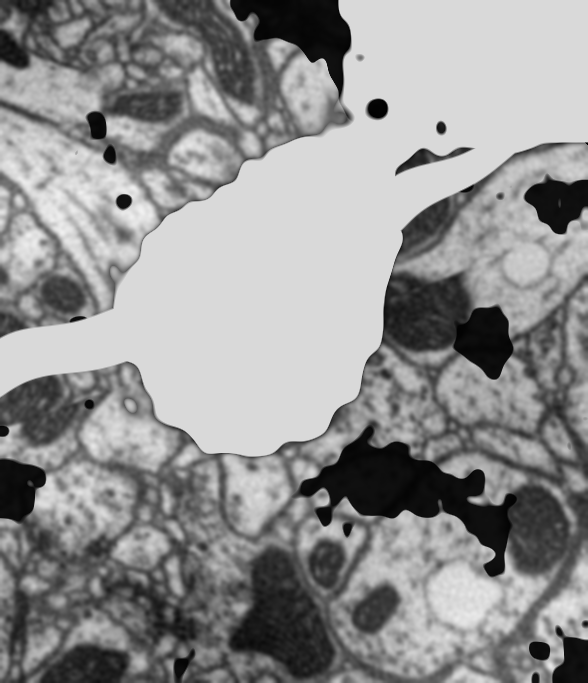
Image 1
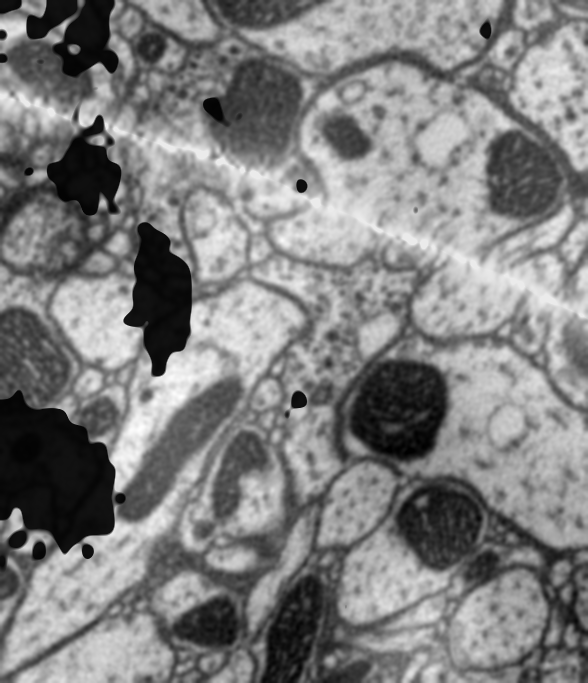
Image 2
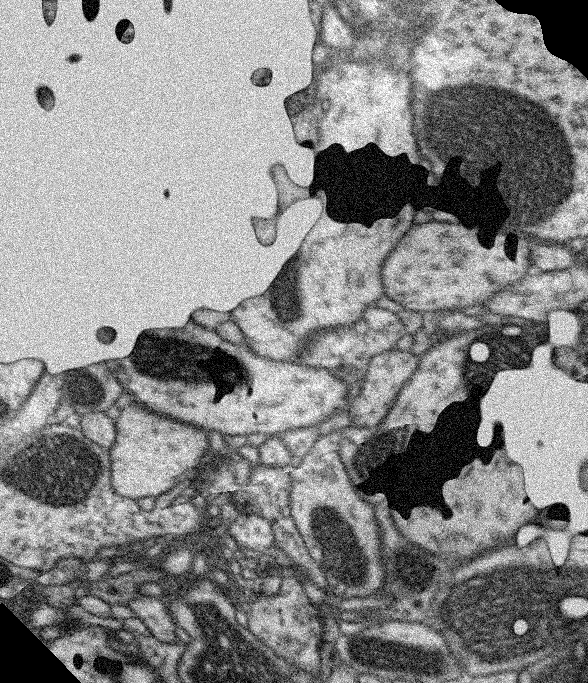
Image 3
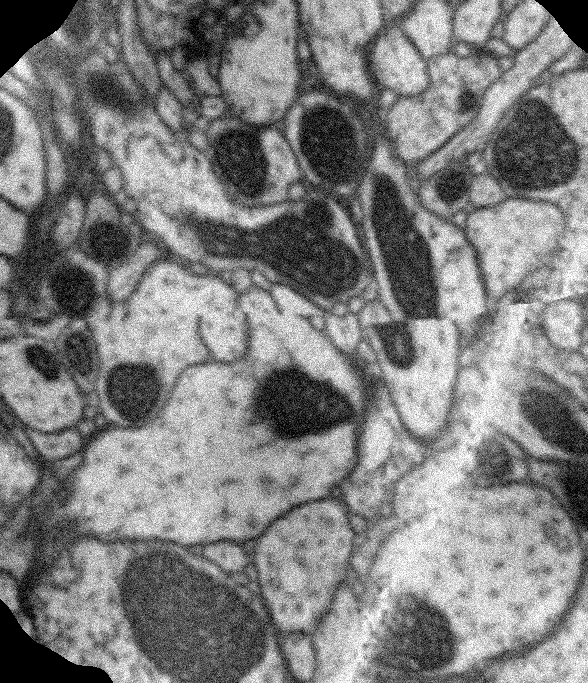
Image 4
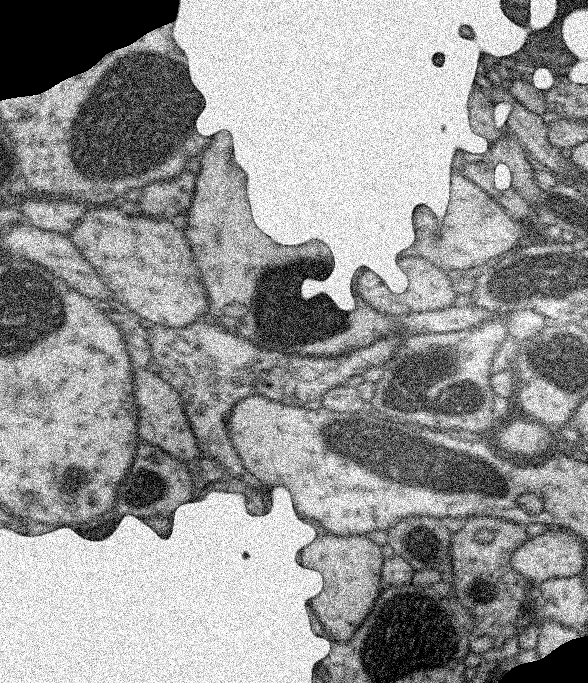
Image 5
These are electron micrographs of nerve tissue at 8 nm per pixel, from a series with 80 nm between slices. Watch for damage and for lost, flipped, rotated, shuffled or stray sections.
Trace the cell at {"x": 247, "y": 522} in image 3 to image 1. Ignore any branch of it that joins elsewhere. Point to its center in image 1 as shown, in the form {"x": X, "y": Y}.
{"x": 141, "y": 547}

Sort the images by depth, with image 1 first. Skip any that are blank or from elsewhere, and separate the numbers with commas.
1, 2, 5, 4, 3

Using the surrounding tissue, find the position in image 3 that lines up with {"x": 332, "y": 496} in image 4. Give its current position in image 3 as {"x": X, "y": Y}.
{"x": 374, "y": 293}

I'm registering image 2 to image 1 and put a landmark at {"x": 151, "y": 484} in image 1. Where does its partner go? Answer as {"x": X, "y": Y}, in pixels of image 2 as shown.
{"x": 119, "y": 256}

